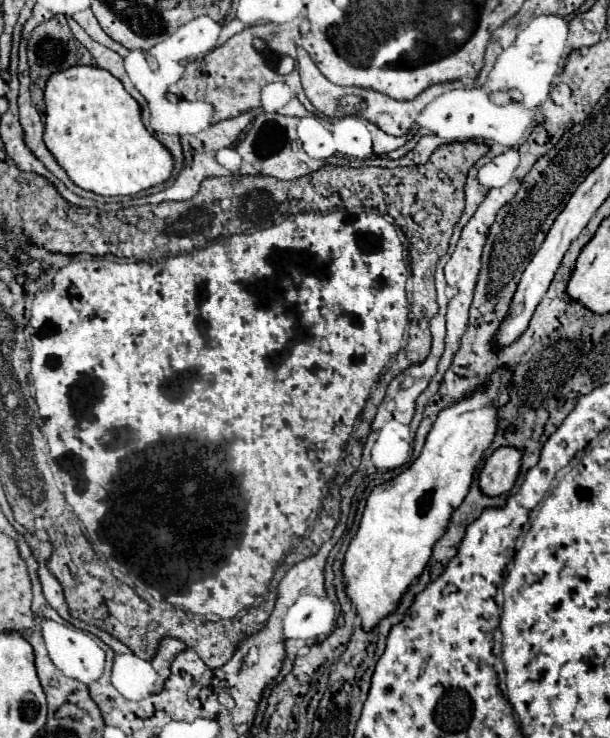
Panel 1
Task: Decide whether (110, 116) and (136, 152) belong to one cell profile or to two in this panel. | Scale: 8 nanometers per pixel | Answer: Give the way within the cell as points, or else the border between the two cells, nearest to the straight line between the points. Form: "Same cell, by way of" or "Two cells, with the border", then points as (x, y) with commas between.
Same cell, by way of (118, 135)

